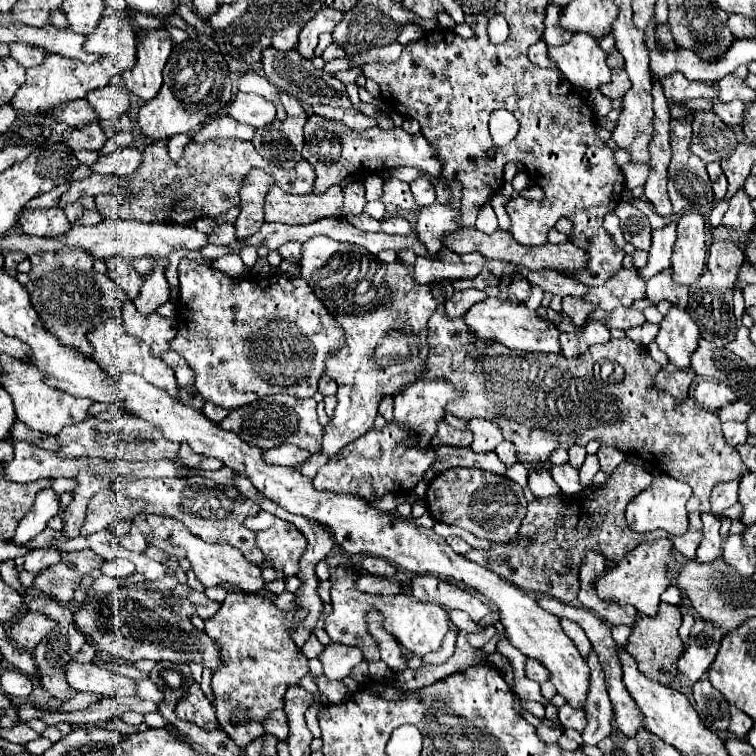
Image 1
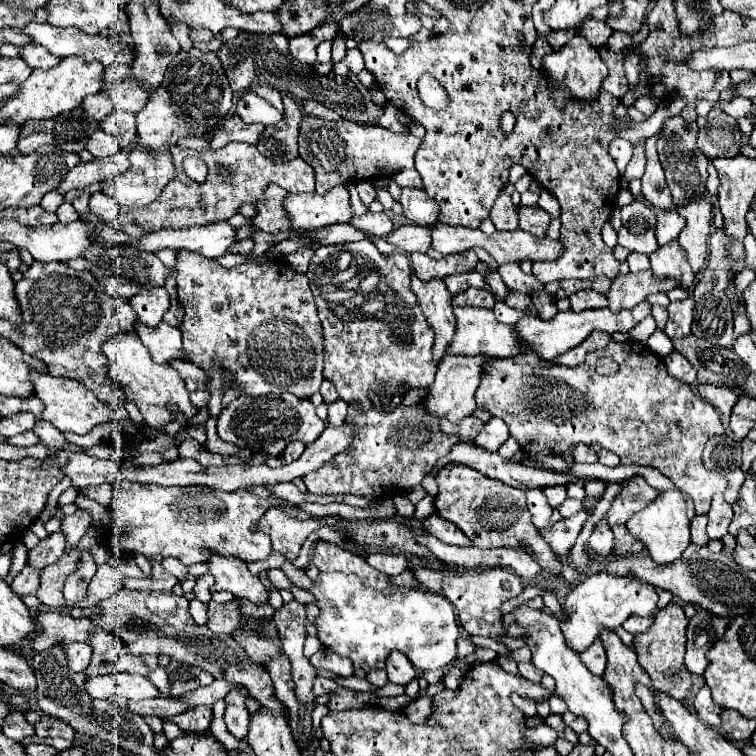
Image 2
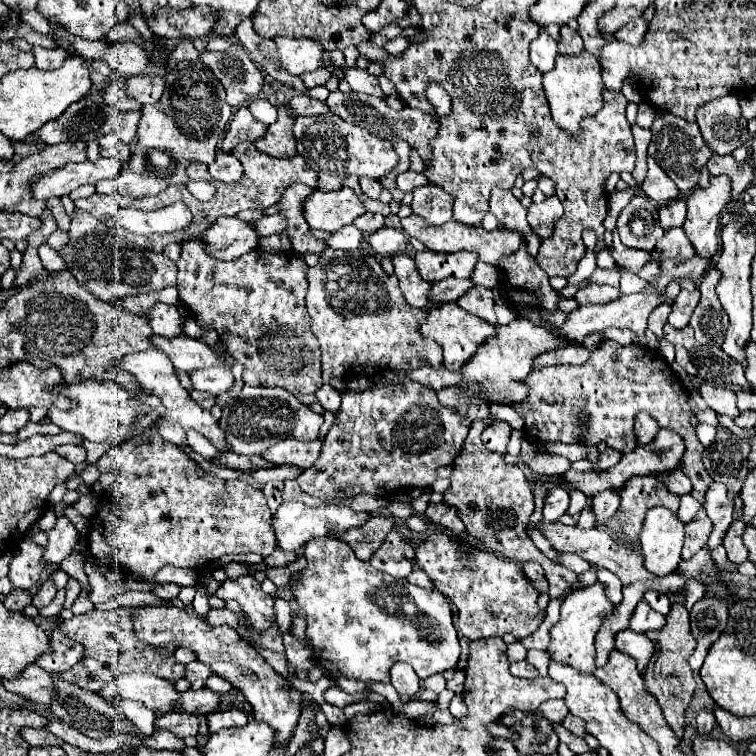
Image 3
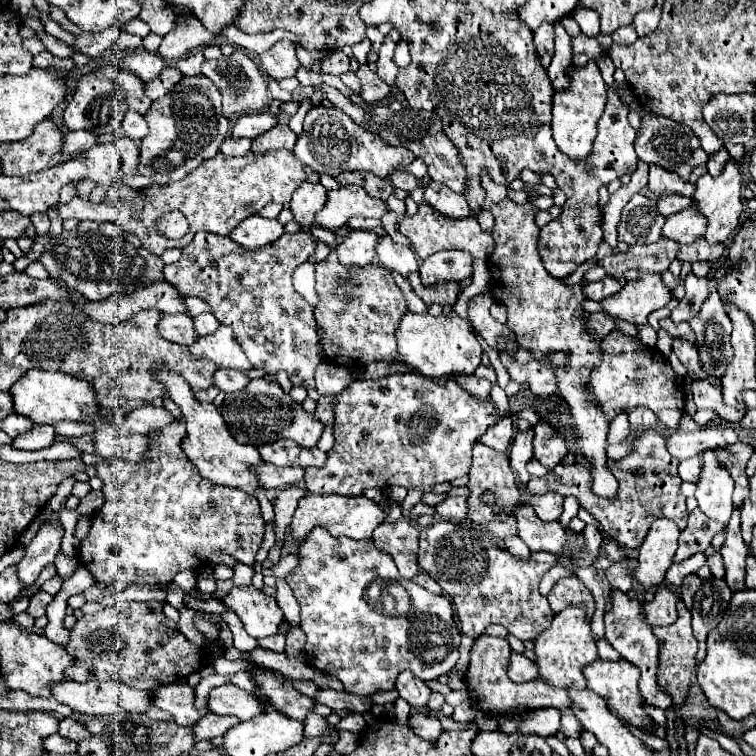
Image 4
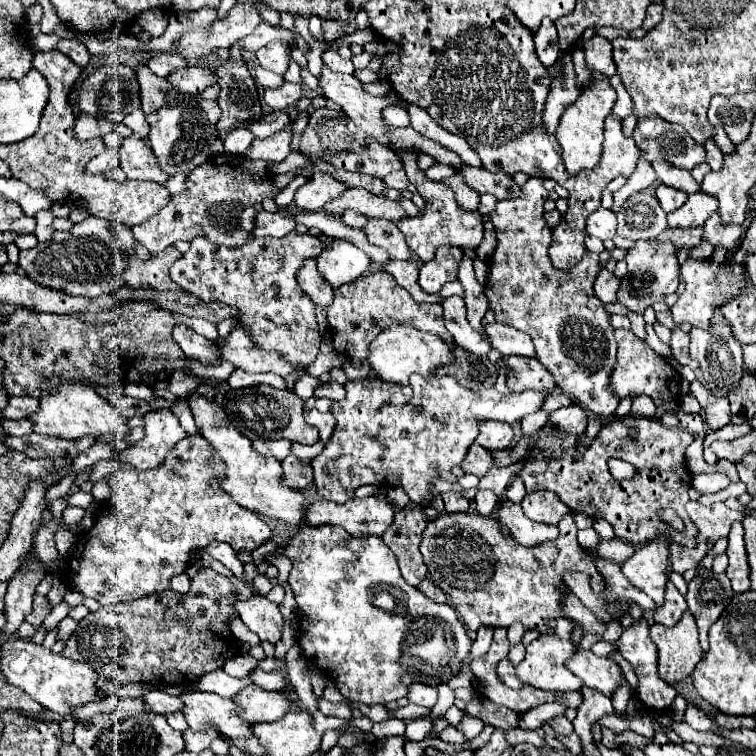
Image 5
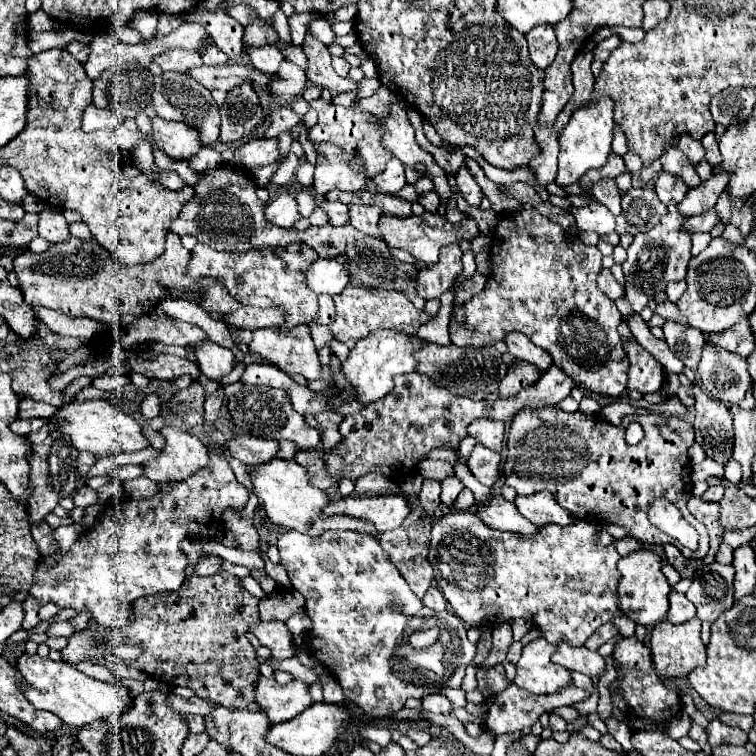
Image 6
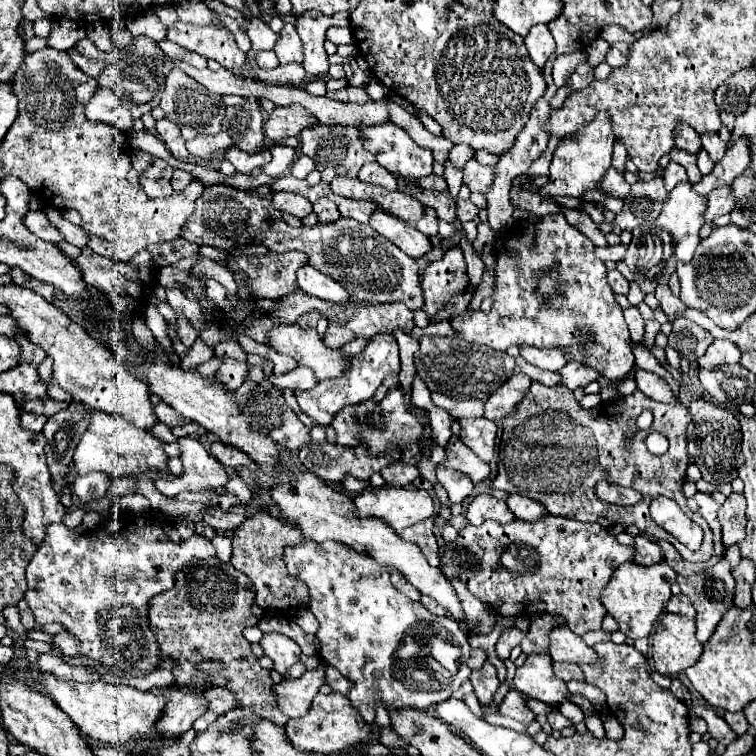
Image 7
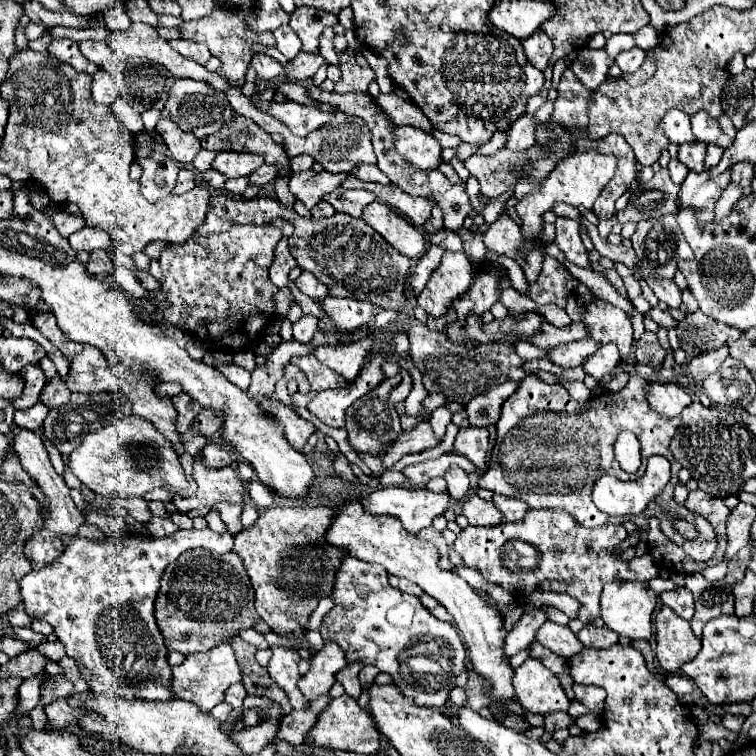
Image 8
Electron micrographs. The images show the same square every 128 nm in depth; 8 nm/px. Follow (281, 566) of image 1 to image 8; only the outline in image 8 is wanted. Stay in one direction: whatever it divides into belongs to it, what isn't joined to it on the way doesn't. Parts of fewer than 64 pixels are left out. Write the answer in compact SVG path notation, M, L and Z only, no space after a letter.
M382 488L368 496L362 496L362 506L368 514L388 514L402 522L404 530L416 534L432 524L438 514L444 514L450 496L446 492L436 494L426 488Z

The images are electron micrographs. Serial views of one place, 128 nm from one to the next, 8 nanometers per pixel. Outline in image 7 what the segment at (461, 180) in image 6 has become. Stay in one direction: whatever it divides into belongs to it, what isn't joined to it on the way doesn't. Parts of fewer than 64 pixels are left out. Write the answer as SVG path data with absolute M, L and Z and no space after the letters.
M468 160L464 168L464 184L470 192L488 192L492 184L492 166L480 166L476 160Z

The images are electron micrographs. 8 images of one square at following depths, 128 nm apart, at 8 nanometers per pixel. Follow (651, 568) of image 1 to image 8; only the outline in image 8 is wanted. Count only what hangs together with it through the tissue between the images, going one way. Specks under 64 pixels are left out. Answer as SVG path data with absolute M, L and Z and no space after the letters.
M528 658L518 668L512 684L522 706L534 714L546 716L548 712L570 708L570 700L566 698L560 680L538 658Z

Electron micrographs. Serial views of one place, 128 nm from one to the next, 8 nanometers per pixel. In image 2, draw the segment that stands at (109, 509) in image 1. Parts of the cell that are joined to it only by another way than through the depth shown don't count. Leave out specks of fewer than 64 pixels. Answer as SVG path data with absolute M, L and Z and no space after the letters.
M76 510L72 516L64 516L62 530L66 534L66 552L80 542L80 538L86 534L90 526L92 526L90 510Z

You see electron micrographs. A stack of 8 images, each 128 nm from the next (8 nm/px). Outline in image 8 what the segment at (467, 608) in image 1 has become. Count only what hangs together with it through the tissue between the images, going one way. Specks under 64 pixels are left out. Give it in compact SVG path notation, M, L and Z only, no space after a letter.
M530 510L520 522L500 522L492 528L476 528L468 526L460 532L460 536L454 542L454 550L462 558L462 564L468 568L478 570L488 582L494 582L502 586L506 592L510 592L516 600L528 598L534 590L542 592L564 592L576 598L582 606L578 610L578 620L584 624L592 624L596 618L600 618L600 592L602 586L620 578L640 578L640 580L652 580L658 576L658 566L652 558L636 556L632 560L622 560L622 552L618 546L628 538L628 532L624 526L598 526L598 528L584 528L576 520L572 520L570 514L562 510Z

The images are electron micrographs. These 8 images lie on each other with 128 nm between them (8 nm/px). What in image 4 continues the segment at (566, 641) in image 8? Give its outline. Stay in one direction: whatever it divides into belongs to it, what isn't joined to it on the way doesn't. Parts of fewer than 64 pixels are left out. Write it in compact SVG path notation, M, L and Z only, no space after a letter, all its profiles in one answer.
M596 660L594 664L588 666L586 670L586 680L588 680L588 688L600 696L604 696L608 700L608 706L612 712L616 712L620 718L628 720L630 724L634 724L636 728L640 728L642 732L654 736L654 720L650 720L646 716L644 710L644 698L638 690L638 680L640 680L640 672L634 664L630 664L628 660L616 660L616 662L604 662L604 660Z

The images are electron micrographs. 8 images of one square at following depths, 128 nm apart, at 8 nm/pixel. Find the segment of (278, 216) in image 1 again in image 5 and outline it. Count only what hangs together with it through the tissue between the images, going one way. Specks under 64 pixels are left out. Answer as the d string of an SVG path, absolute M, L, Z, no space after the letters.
M348 188L338 198L324 204L326 214L340 216L340 212L344 210L354 210L368 218L382 218L382 220L392 220L392 222L398 222L400 218L406 216L406 212L402 210L398 202L388 200L384 196L374 196L364 188Z

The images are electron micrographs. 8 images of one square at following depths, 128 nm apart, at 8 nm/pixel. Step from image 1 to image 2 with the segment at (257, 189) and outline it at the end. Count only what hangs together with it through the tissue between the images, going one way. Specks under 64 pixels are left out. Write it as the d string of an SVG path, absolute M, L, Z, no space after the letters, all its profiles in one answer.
M270 184L270 188L264 190L264 200L258 200L256 216L252 218L252 224L256 230L264 232L284 232L290 228L288 218L282 212L282 200L288 192L276 184Z

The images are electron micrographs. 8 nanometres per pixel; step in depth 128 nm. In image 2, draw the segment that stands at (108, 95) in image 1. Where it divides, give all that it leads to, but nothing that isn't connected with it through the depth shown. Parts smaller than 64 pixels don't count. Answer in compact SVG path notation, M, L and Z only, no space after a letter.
M122 80L122 82L114 82L108 88L110 100L114 102L116 110L122 112L140 112L140 108L144 108L144 104L148 102L148 88L144 88L144 84L138 84L136 80Z

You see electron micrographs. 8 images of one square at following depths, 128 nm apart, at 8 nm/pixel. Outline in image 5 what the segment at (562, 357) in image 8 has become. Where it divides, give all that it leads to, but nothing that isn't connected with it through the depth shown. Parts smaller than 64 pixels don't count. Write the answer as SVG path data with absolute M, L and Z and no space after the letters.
M500 322L484 324L484 330L490 338L492 348L496 348L500 354L518 354L518 356L534 356L534 346L528 334L520 330L512 330Z

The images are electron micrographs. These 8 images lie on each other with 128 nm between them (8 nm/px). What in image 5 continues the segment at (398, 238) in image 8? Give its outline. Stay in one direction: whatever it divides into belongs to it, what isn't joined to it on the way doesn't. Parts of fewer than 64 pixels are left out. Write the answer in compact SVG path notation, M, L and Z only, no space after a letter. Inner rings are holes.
M328 68L320 74L320 86L324 96L342 106L342 110L360 126L366 134L374 136L380 144L390 146L386 138L386 122L382 118L382 108L390 104L404 106L404 102L388 102L384 98L374 98L362 90L362 84L354 74L336 74ZM400 152L400 156L404 158L404 170L408 174L408 180L418 188L418 194L426 200L426 204L418 212L418 216L412 216L412 218L410 216L404 216L404 220L398 222L398 228L404 234L408 248L422 262L432 260L436 248L442 246L442 244L458 246L462 250L468 250L468 248L474 250L482 242L482 238L484 238L484 232L482 232L482 216L478 212L466 212L466 210L462 210L456 204L454 192L450 188L446 188L440 182L428 180L426 174L416 164L416 154L412 154L412 152Z

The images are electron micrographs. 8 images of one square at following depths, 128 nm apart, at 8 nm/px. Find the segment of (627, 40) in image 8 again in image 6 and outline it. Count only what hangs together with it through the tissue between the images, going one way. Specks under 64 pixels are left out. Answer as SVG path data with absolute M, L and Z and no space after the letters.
M582 50L576 54L576 60L572 62L572 78L574 78L574 94L572 100L568 100L568 104L562 108L560 116L556 118L556 128L562 130L568 124L568 118L572 116L574 110L582 108L584 104L588 104L590 94L594 92L594 76L590 72L590 64L592 64L594 56L590 50Z

